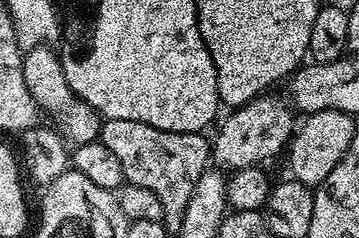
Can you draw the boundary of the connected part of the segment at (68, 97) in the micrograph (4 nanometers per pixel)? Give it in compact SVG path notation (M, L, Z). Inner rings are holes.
M38 44L23 54L22 68L28 91L39 108L54 117L57 130L67 142L75 146L95 142L99 138L98 131L101 132L102 129L101 118L93 107L74 94L64 77L62 60L53 51L55 50L49 44Z

